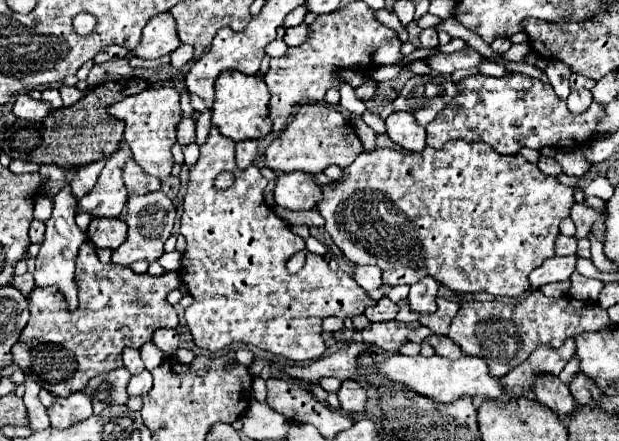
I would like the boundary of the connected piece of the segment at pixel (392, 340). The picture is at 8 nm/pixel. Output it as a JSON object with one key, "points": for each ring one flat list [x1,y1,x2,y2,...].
{"points":[[381,321,381,323,369,323,361,335,363,341,369,345,379,345,385,351,397,351,403,341,407,341,407,331,411,327,417,327,417,323,403,325,399,321]]}

